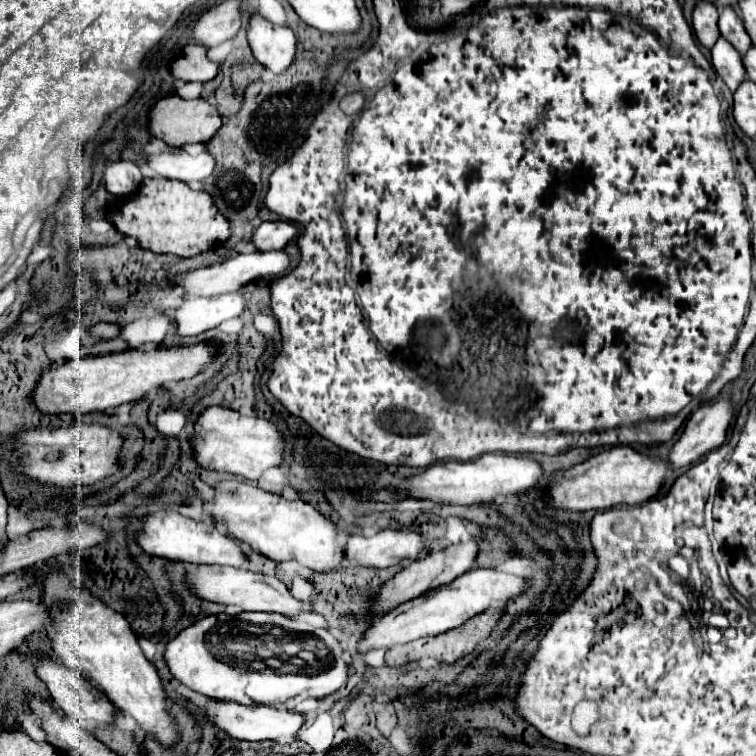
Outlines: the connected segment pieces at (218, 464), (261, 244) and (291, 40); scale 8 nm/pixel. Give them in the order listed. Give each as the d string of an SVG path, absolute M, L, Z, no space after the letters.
M208 407L200 413L194 421L190 445L194 459L202 469L240 475L250 481L258 479L268 467L280 465L284 451L280 431L270 421L256 415L240 415L238 411L226 407Z
M268 221L254 229L250 243L256 251L270 251L270 249L284 249L284 245L294 239L298 229L284 221Z
M252 15L246 29L254 57L274 73L286 71L296 55L296 37L290 27L274 25L262 15Z

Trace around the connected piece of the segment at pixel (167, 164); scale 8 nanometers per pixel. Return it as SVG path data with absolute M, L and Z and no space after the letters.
M170 149L148 155L146 163L156 175L176 181L204 181L214 169L214 159L206 151L188 155L184 149Z

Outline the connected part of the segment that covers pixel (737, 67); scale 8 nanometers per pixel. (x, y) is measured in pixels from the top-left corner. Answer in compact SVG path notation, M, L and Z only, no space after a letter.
M720 37L718 43L712 47L712 65L732 93L746 79L742 55L724 37Z

